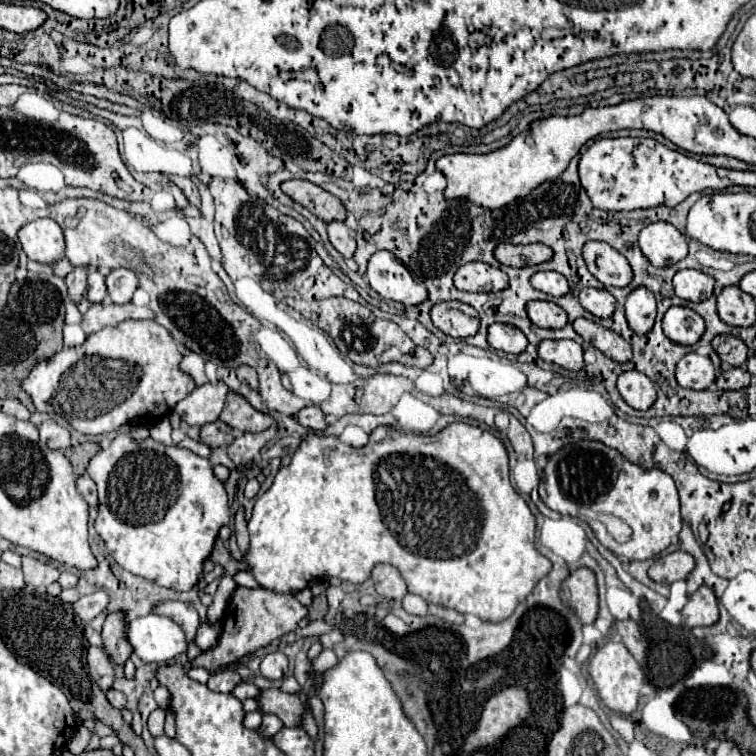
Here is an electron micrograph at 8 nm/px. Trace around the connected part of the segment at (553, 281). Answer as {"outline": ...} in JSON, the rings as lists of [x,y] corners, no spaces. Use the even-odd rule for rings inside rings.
{"outline":[[[539,271],[539,273],[535,273],[531,277],[531,285],[537,291],[543,291],[543,293],[553,295],[553,297],[561,297],[561,295],[569,293],[567,279],[561,273],[555,273],[555,271]]]}

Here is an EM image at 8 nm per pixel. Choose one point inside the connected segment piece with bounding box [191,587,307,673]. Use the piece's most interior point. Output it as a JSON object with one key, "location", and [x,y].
{"location":[254,618]}

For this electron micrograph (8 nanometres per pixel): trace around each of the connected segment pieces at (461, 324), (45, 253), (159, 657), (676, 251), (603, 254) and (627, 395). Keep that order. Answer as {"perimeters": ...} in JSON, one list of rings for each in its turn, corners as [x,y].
{"perimeters":[[[[461,301],[437,303],[431,309],[431,319],[437,329],[455,339],[465,339],[479,331],[479,313]]],[[[35,219],[21,227],[19,241],[31,261],[53,265],[65,255],[65,239],[57,221]]],[[[155,613],[129,621],[125,637],[143,663],[165,663],[187,651],[183,629]]],[[[651,223],[639,233],[639,247],[655,267],[667,267],[687,255],[685,237],[671,223]]],[[[587,241],[583,247],[585,263],[595,279],[605,287],[627,287],[633,277],[629,261],[603,241]]],[[[639,371],[621,373],[617,379],[617,389],[619,389],[621,397],[625,399],[625,403],[639,411],[647,411],[657,399],[655,385],[651,383],[651,379],[647,375],[643,375]]]]}

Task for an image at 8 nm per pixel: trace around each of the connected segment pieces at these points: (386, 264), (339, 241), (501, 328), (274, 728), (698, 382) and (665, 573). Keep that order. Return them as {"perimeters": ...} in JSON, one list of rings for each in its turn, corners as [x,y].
{"perimeters":[[[[377,251],[369,259],[367,281],[385,299],[403,305],[419,305],[427,299],[427,287],[391,251]]],[[[333,221],[327,225],[327,233],[329,233],[329,241],[331,245],[345,257],[353,257],[355,253],[355,231],[349,229],[345,223],[339,223],[339,221]]],[[[505,323],[491,325],[487,339],[489,339],[491,347],[505,351],[505,353],[511,353],[511,355],[523,353],[529,345],[529,341],[521,329],[517,329],[515,325],[505,325]]],[[[261,713],[263,716],[262,718],[262,724],[265,724],[267,728],[265,730],[259,730],[261,734],[265,737],[265,739],[268,739],[269,737],[273,737],[279,729],[283,729],[283,721],[277,717],[277,715],[273,715],[273,713]]],[[[687,353],[677,363],[677,381],[685,389],[709,389],[715,383],[715,369],[709,357],[703,357],[699,353]]],[[[673,551],[669,555],[659,557],[649,567],[649,577],[657,583],[673,583],[685,579],[695,567],[695,559],[685,551]]]]}

